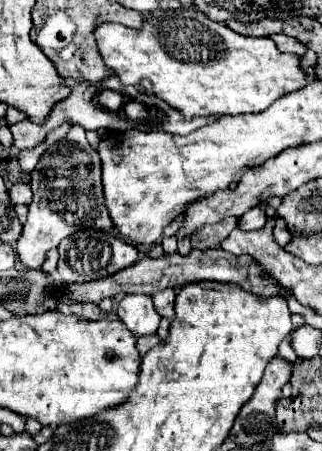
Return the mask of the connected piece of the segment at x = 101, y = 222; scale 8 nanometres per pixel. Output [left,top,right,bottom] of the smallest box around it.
[16,149,112,269]

